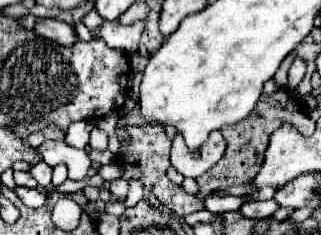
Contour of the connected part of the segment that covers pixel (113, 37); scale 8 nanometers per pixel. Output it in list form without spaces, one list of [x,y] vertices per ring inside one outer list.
[[[105,21],[97,31],[91,31],[91,33],[93,33],[93,37],[101,37],[109,47],[125,49],[127,53],[135,53],[143,29],[145,29],[145,21],[137,21],[133,25]]]

